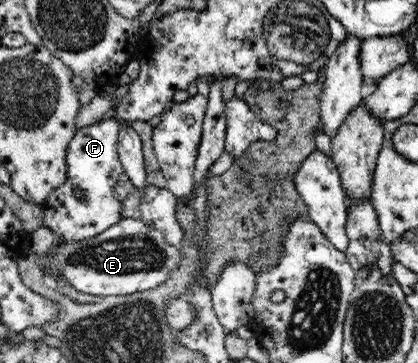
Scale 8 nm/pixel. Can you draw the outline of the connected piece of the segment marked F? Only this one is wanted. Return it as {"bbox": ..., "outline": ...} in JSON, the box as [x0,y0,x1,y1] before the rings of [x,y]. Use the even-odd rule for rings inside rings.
{"bbox":[39,114,125,249],"outline":[[[111,114],[103,121],[99,121],[96,125],[78,129],[77,134],[69,143],[66,157],[66,165],[68,166],[68,177],[65,183],[61,184],[57,189],[49,193],[49,197],[45,197],[45,201],[39,204],[44,211],[43,226],[49,227],[59,237],[59,243],[51,249],[59,249],[65,243],[77,243],[77,241],[85,239],[93,239],[97,235],[101,235],[107,231],[112,225],[125,218],[121,215],[121,201],[116,198],[114,190],[120,175],[124,173],[121,161],[118,156],[118,134],[119,123],[115,115]],[[80,187],[84,191],[86,198],[79,200],[73,194],[73,188]]]}

